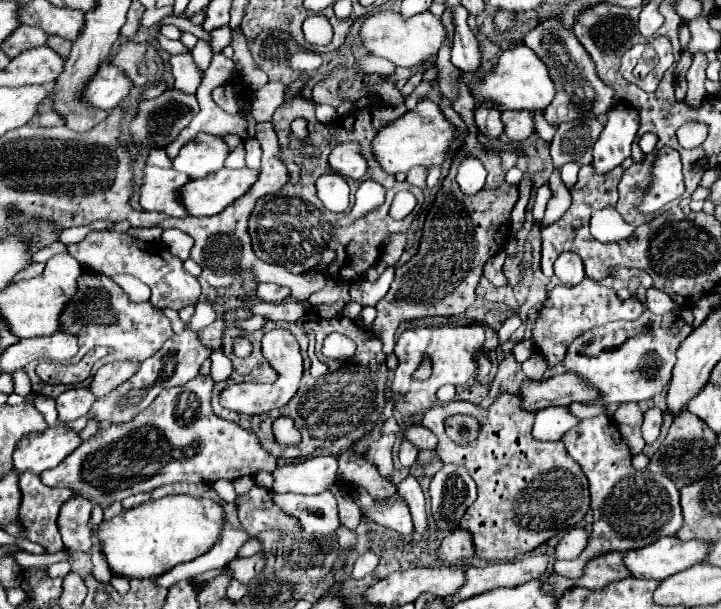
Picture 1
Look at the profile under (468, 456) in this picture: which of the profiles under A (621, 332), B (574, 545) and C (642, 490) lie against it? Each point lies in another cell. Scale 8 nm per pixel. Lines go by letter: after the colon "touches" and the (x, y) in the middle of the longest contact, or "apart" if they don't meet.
A: apart
B: touches (569, 529)
C: touches (581, 470)

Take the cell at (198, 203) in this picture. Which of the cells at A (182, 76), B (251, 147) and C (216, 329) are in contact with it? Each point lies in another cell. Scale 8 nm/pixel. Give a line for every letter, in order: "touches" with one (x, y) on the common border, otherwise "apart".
A: apart
B: touches (251, 168)
C: apart

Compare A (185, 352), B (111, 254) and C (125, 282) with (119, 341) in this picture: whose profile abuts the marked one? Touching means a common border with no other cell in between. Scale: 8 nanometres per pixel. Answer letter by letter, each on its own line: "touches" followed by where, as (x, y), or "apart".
A: touches (157, 349)
B: touches (99, 272)
C: touches (126, 292)

